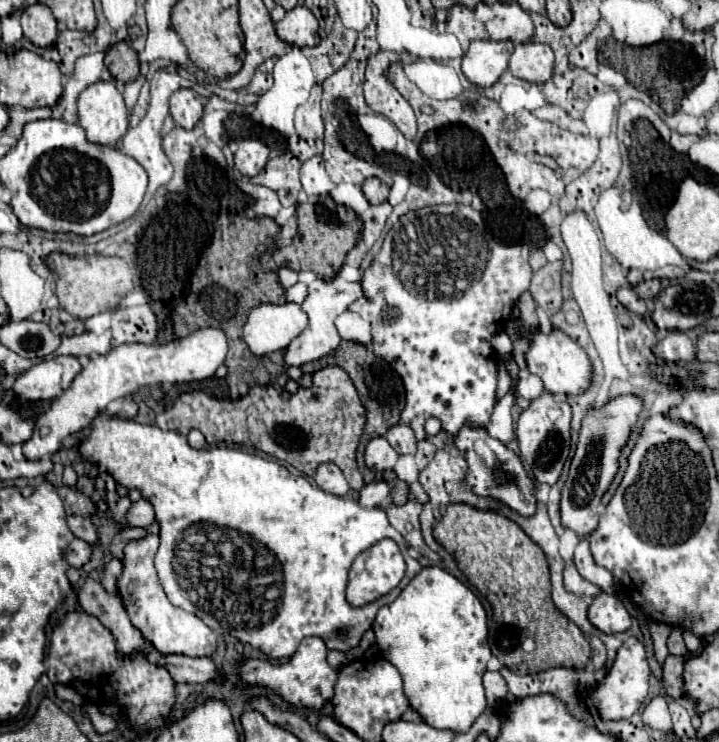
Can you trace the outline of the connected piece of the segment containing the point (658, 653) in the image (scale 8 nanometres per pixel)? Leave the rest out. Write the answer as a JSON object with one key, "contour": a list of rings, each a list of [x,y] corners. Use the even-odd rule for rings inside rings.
{"contour":[[[651,624],[651,638],[653,638],[653,646],[655,646],[655,658],[659,664],[665,662],[667,658],[667,638],[669,638],[671,628],[667,624]]]}

